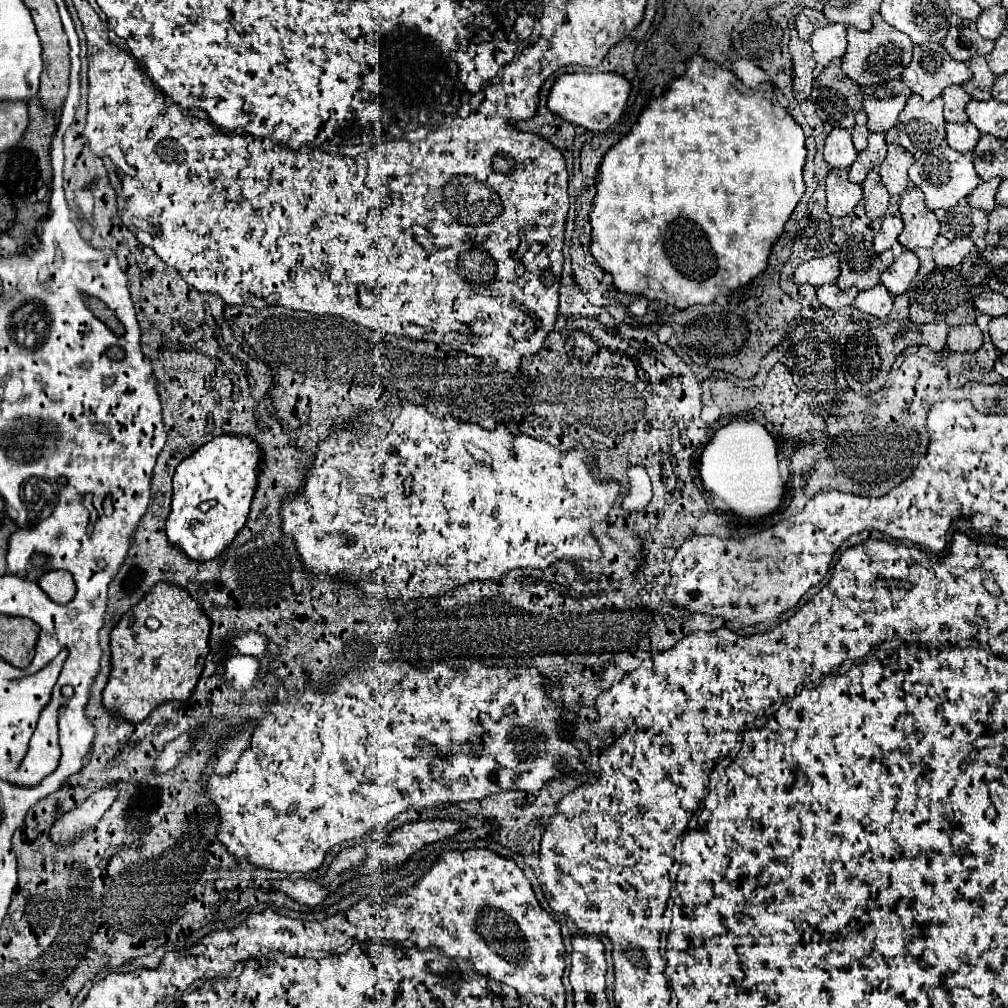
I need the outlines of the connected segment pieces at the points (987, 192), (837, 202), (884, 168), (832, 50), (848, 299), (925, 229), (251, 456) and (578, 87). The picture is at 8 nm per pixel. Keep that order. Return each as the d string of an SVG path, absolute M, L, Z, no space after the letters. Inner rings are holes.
M992 178L990 182L982 182L982 184L976 188L976 192L972 192L972 194L966 198L968 204L970 204L972 208L980 208L980 210L984 210L984 212L992 212L994 206L996 206L994 194L996 194L996 188L998 188L1000 182L1002 182L1000 178Z
M830 170L826 176L826 194L828 194L828 214L830 216L846 216L850 214L858 202L862 200L862 186L852 184L848 180L848 170Z
M890 128L886 132L886 144L888 144L888 156L880 166L880 176L886 190L892 196L900 196L908 188L906 170L914 164L914 156L900 146L896 128Z
M828 24L818 28L810 38L814 60L820 66L826 66L832 58L842 58L846 52L846 26L844 24Z
M826 284L826 286L820 286L818 290L818 300L828 306L830 310L840 310L844 306L850 306L858 294L856 288L850 288L850 290L840 290L836 284Z
M908 188L900 196L900 216L904 220L904 230L898 242L906 250L934 246L940 234L940 224L934 212L924 204L924 194L918 188Z
M232 434L210 440L192 456L182 460L174 474L172 512L166 520L168 540L182 548L184 554L196 562L216 558L246 524L258 484L260 464L260 446L248 436L240 438ZM208 500L216 500L216 506L208 512L202 512L198 506Z
M616 72L562 74L550 90L548 108L560 118L572 122L574 126L582 126L592 132L602 132L622 116L628 96L630 96L630 82Z

